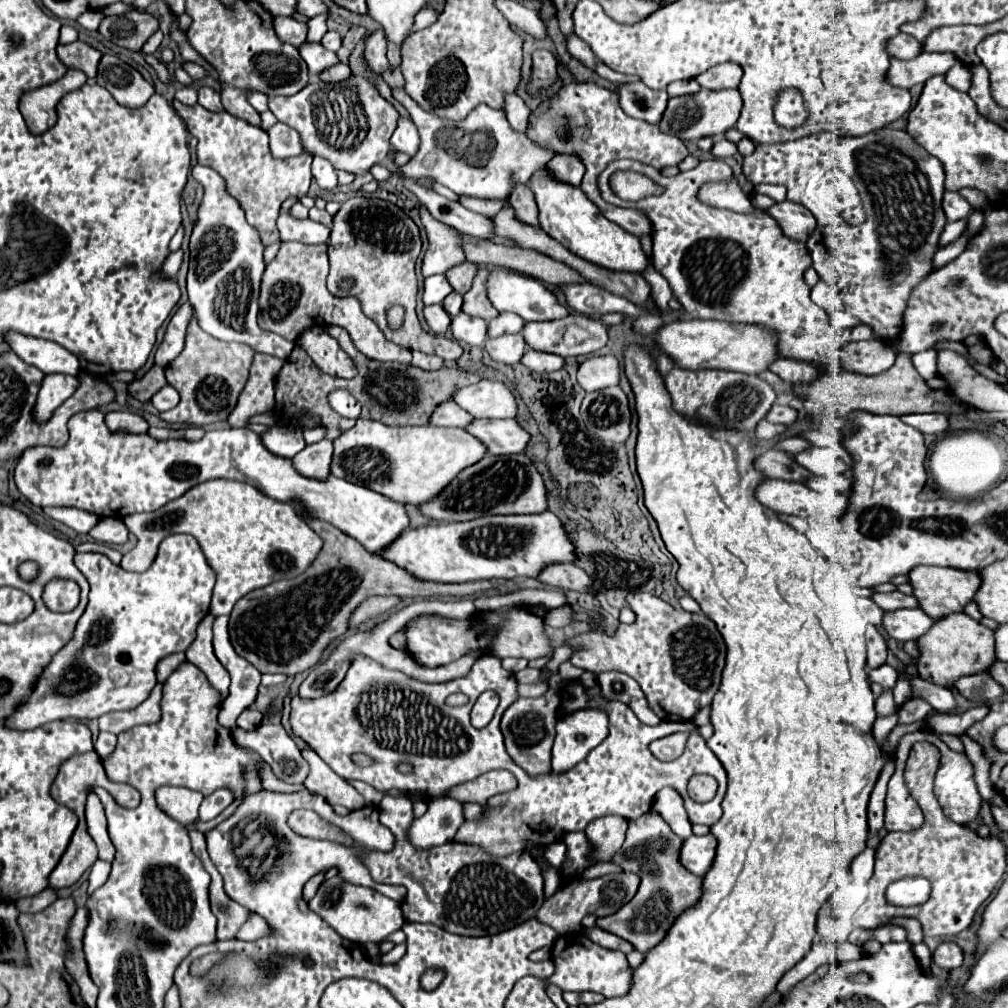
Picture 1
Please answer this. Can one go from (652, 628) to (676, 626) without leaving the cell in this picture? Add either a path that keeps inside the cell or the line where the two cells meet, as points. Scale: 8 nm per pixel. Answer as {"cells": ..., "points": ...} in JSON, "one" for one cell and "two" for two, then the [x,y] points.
{"cells":"one","points":[[661,619]]}

